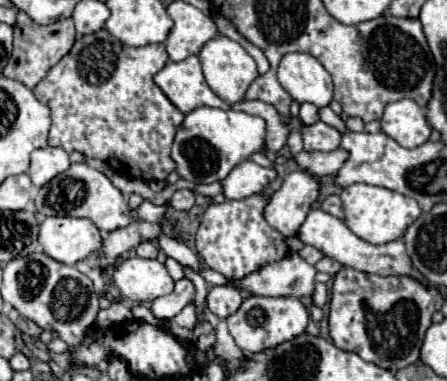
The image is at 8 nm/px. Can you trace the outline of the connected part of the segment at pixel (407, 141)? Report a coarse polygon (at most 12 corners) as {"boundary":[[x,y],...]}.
{"boundary":[[409,98],[385,108],[381,130],[403,148],[431,136],[423,108]]}

